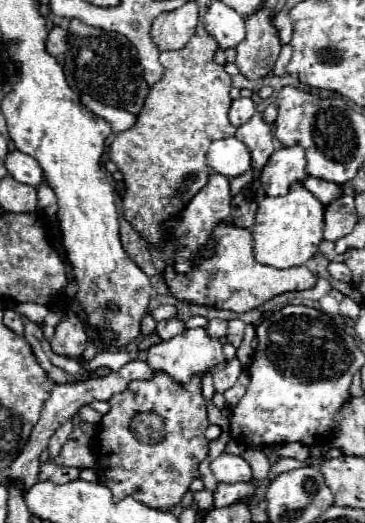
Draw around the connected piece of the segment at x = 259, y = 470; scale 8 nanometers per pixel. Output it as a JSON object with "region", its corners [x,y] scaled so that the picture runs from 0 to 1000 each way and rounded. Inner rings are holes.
{"region":[[[682,855],[682,859],[671,859],[666,878],[688,889],[688,897],[693,897],[693,916],[715,920],[715,916],[732,912],[742,885],[737,885],[732,870],[726,870],[715,859],[704,859],[704,855]]]}

